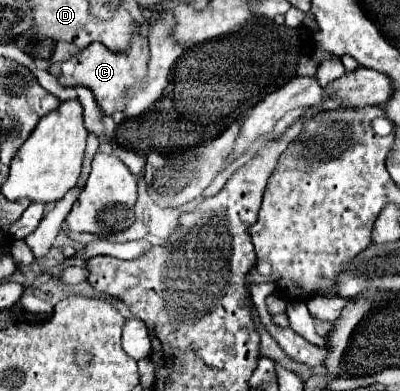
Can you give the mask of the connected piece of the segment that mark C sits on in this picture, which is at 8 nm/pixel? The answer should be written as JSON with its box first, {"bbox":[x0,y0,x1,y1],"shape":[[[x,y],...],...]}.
{"bbox":[49,23,149,115],"shape":[[[135,23],[135,39],[131,39],[131,47],[127,51],[107,51],[103,43],[91,43],[91,47],[81,49],[77,55],[69,57],[63,63],[51,63],[49,73],[53,73],[61,85],[75,87],[85,85],[93,91],[97,103],[101,105],[105,115],[125,109],[125,93],[131,87],[141,87],[147,77],[149,67],[149,41],[139,23]]]}

